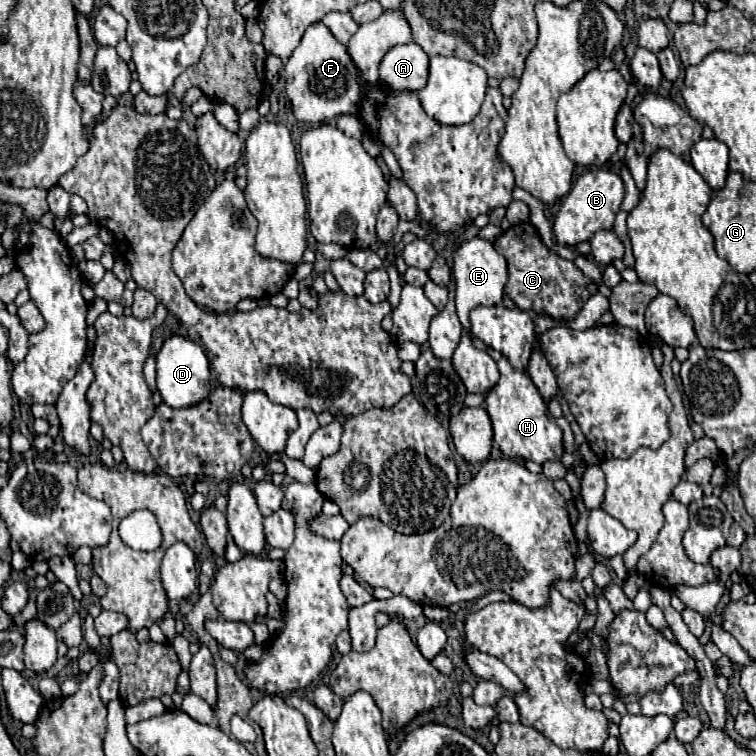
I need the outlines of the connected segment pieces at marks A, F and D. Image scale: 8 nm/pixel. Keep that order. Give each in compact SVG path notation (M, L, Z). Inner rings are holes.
M417 43L395 45L383 57L379 71L383 87L395 91L419 91L427 85L429 57Z
M323 23L311 25L285 65L287 97L293 115L305 123L321 123L337 115L357 115L361 109L361 73L351 61L347 47L341 45Z
M171 337L163 343L161 351L157 353L157 389L161 393L161 399L165 405L173 409L183 409L197 405L211 393L211 375L209 375L209 361L205 351L189 341L187 337Z

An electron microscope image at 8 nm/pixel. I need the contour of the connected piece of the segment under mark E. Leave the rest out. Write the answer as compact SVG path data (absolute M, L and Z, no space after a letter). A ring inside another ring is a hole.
M471 239L459 247L453 259L453 273L455 273L455 313L463 325L463 329L469 333L469 313L471 309L485 305L499 305L503 301L503 287L507 283L507 261L491 241L485 239Z

